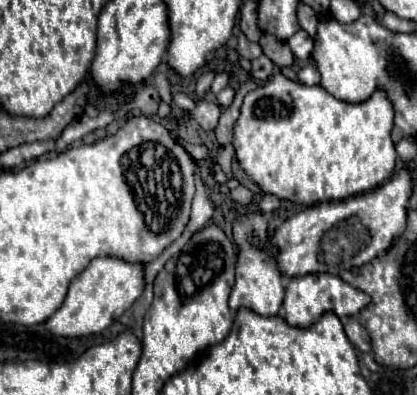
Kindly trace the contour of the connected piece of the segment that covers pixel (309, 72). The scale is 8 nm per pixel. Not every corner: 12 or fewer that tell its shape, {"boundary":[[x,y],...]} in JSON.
{"boundary":[[308,62],[296,76],[298,82],[314,86],[320,82],[314,62]]}

